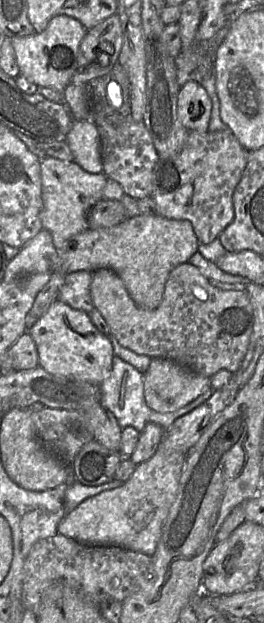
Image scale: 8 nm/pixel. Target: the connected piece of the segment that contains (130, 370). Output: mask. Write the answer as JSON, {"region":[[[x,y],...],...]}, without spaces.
{"region":[[[114,356],[112,361],[111,373],[108,378],[106,378],[100,384],[100,389],[101,405],[114,415],[121,429],[133,427],[139,433],[144,430],[147,423],[155,423],[166,431],[177,419],[190,413],[207,401],[214,391],[212,388],[210,388],[208,391],[197,397],[194,401],[185,407],[178,409],[177,411],[165,414],[155,412],[147,406],[144,399],[143,373],[139,372],[132,365],[116,356]]]}

